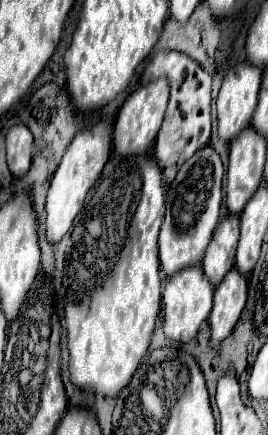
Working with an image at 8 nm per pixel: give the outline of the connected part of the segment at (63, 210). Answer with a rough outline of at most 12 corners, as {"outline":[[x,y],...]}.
{"outline":[[99,120],[71,140],[47,192],[47,240],[59,242],[111,152]]}

